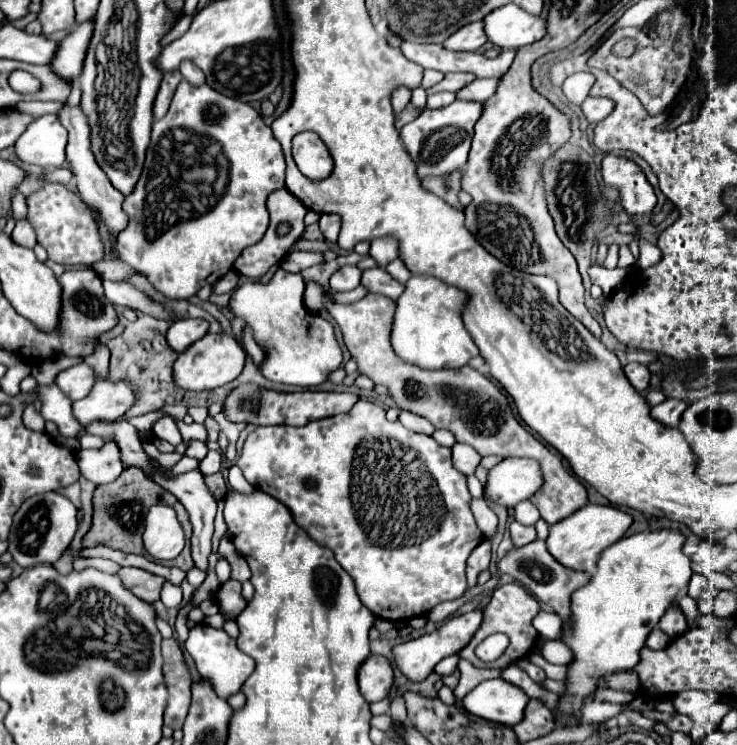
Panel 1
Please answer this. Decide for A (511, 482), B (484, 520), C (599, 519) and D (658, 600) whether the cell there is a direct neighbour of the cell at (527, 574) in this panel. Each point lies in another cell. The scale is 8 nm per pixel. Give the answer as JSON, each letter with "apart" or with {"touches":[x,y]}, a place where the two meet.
{"A":"apart","B":"apart","C":{"touches":[564,565]},"D":{"touches":[569,602]}}

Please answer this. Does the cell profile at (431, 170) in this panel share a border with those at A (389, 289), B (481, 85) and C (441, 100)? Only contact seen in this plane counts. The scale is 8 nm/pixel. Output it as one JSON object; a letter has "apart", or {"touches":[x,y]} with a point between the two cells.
{"A":"apart","B":{"touches":[470,100]},"C":{"touches":[440,107]}}

